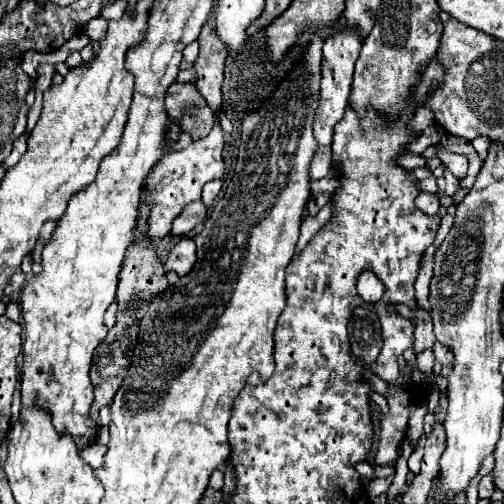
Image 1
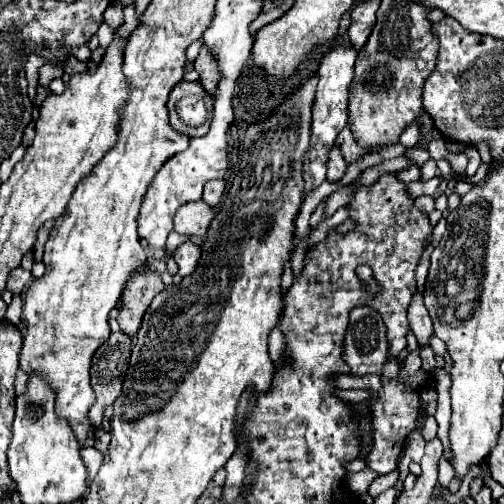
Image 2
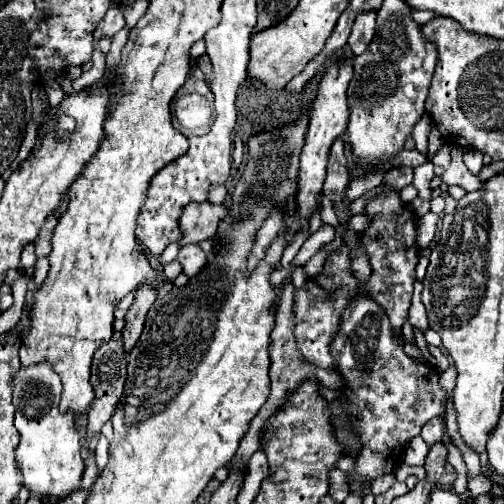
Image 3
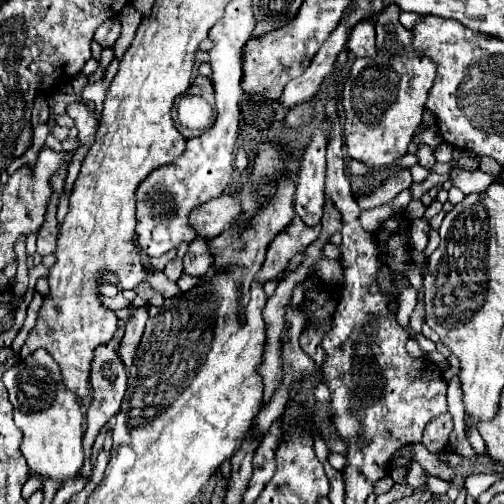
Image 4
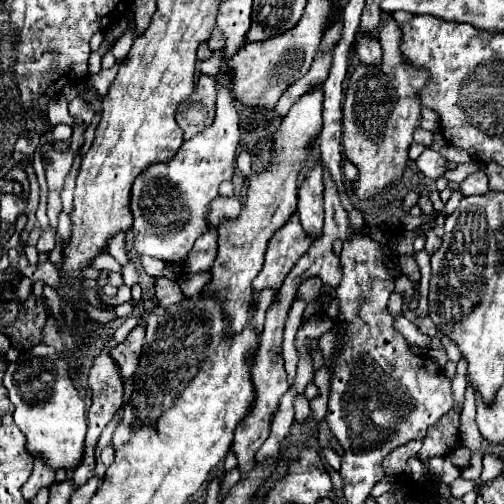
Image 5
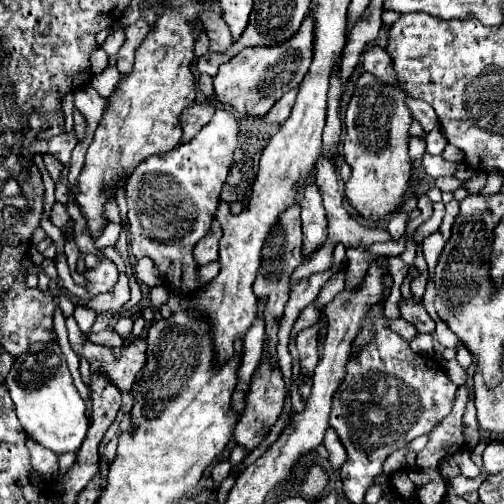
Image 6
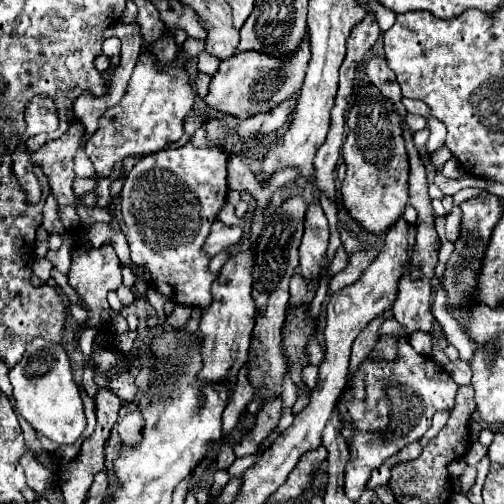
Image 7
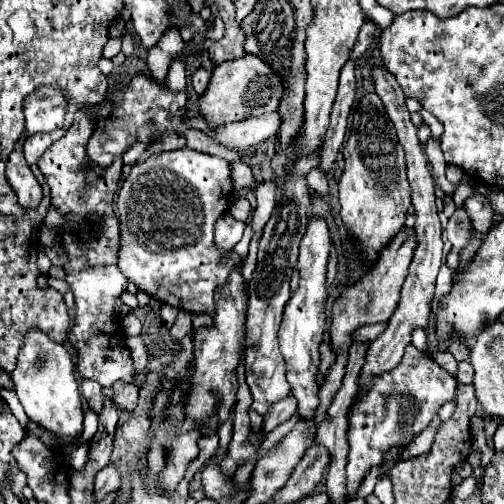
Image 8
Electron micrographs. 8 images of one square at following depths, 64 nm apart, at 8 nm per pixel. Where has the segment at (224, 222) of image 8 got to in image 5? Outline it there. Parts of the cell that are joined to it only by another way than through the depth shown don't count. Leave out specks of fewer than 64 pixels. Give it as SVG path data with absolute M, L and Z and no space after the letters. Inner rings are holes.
M210 230L194 242L194 246L188 252L188 258L184 262L186 272L196 274L196 272L206 272L208 268L212 268L212 264L216 260L216 248L218 248L216 240L218 240L216 230Z

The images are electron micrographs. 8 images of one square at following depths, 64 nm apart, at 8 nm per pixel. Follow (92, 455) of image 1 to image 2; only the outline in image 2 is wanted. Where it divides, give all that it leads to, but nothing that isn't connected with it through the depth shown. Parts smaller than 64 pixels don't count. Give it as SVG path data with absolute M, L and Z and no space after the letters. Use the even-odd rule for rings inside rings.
M90 446L90 448L82 448L82 460L84 460L84 464L88 466L88 472L90 472L90 480L94 480L94 476L96 476L96 472L100 470L100 466L102 466L102 452L98 450L98 448L94 448L94 446Z

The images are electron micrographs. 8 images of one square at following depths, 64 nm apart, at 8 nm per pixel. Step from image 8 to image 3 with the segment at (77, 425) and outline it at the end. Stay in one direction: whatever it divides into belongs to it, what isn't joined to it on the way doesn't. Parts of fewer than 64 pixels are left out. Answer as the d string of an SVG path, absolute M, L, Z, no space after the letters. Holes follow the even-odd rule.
M34 364L28 368L20 368L16 378L14 378L14 394L12 394L12 402L16 406L16 430L20 434L20 442L16 446L16 466L22 474L22 486L32 494L40 496L40 500L48 498L52 502L70 496L72 492L80 490L80 482L82 482L82 472L84 472L84 460L82 460L82 446L80 446L80 434L76 430L74 424L74 416L70 412L60 412L58 410L58 402L60 402L60 392L62 392L62 384L58 374L46 364Z

